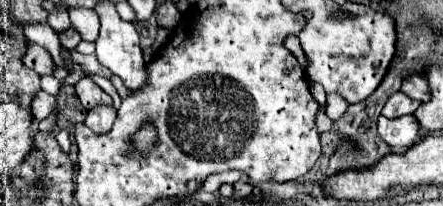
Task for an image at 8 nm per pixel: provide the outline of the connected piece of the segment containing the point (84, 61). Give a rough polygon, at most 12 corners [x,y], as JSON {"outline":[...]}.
{"outline":[[70,49],[74,63],[82,67],[84,75],[112,77],[110,71],[98,65],[94,55],[82,55]]}

